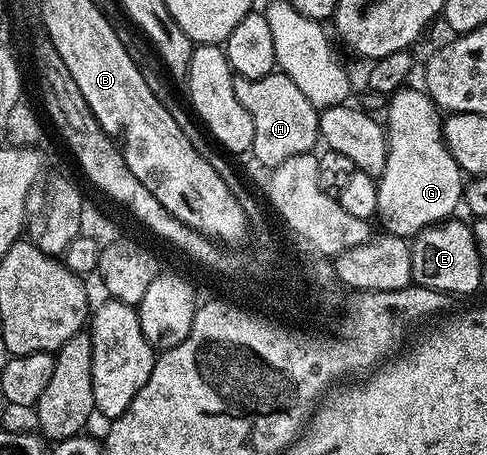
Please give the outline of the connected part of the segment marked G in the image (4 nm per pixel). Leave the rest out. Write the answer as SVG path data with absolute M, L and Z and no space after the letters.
M402 86L387 99L389 108L383 118L383 130L388 140L386 167L377 184L377 215L385 222L384 230L402 237L411 237L422 227L452 216L463 197L463 172L445 143L442 112L424 90L416 91L409 86Z

